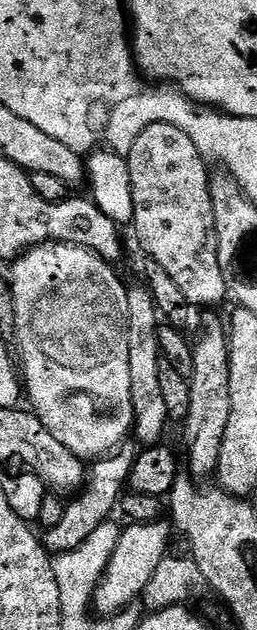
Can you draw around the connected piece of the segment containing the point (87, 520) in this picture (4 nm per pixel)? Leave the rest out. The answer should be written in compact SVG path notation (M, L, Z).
M123 445L117 451L97 460L89 468L88 478L81 491L69 500L64 517L52 528L41 532L40 538L51 556L57 557L64 553L72 553L72 549L80 549L102 523L111 518L110 515L119 506L124 488L130 482L130 470L134 468L135 448Z

